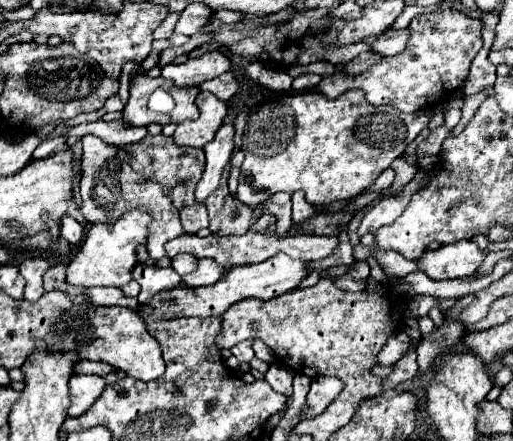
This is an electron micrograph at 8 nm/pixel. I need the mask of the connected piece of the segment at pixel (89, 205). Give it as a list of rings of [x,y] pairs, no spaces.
[[[95,135],[83,137],[83,179],[81,179],[81,213],[89,223],[113,223],[123,213],[145,207],[151,215],[151,223],[147,227],[147,251],[151,259],[161,259],[165,255],[165,243],[177,235],[183,235],[183,227],[179,223],[179,213],[171,205],[171,199],[163,193],[159,183],[141,181],[139,173],[135,173],[127,161],[123,149],[115,145],[107,145]]]

